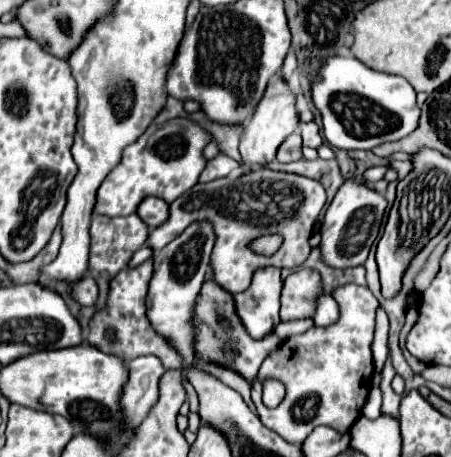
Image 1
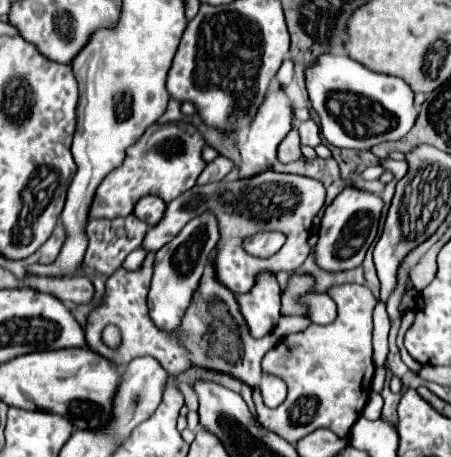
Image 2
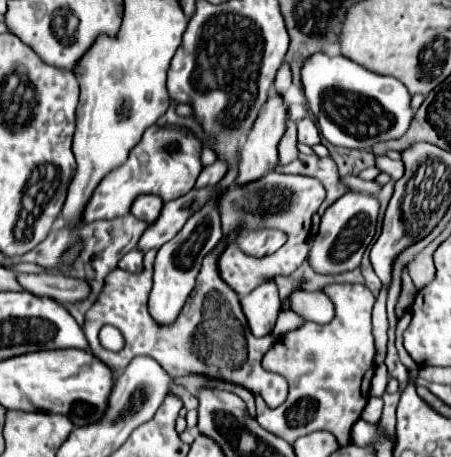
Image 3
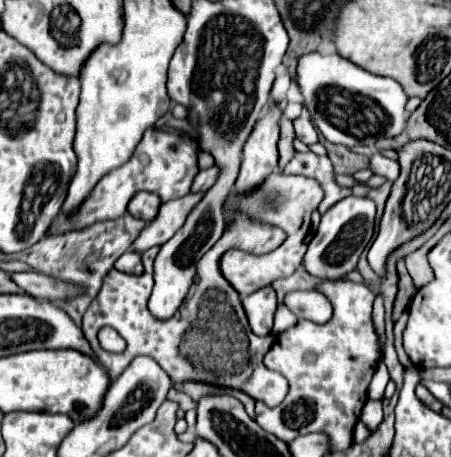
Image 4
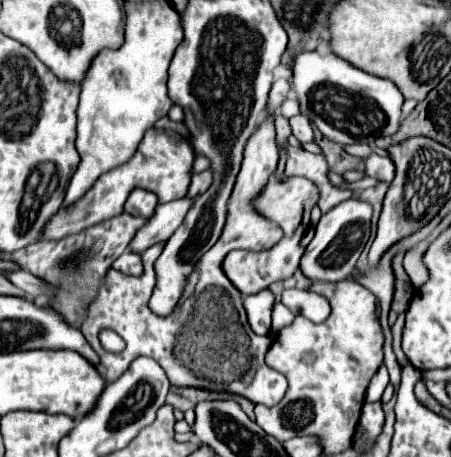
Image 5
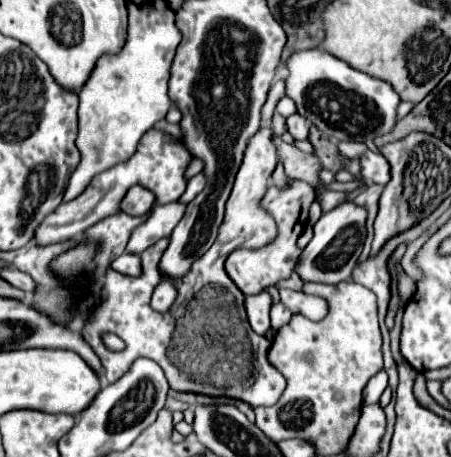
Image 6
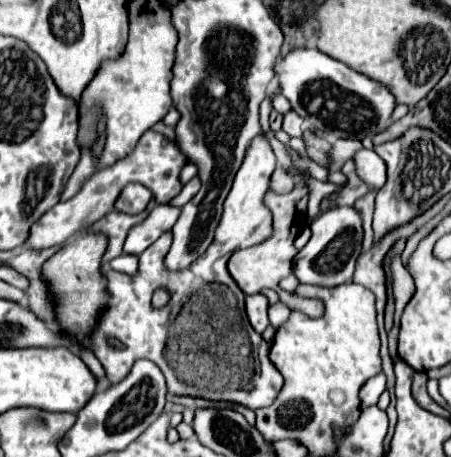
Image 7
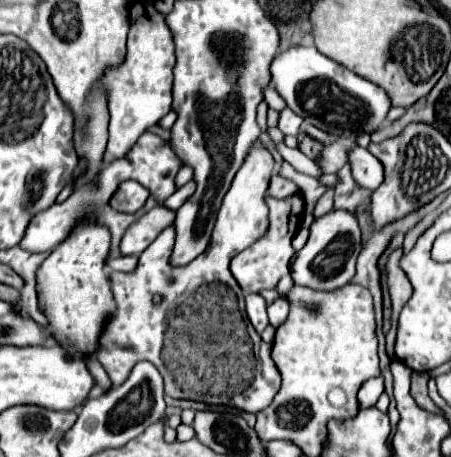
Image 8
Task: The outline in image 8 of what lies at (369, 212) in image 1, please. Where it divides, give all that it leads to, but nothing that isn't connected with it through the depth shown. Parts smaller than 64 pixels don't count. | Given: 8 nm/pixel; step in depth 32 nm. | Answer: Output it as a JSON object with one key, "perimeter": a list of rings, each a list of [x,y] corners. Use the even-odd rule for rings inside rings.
{"perimeter":[[[332,210],[310,226],[306,246],[292,258],[292,280],[296,286],[312,290],[334,290],[348,284],[354,276],[354,264],[362,250],[362,234],[358,220],[346,210]]]}

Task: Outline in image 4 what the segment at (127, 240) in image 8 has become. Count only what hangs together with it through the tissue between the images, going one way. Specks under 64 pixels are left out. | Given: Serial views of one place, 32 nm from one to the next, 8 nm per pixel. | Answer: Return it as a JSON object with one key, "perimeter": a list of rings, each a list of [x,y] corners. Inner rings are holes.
{"perimeter":[[[186,194],[184,198],[166,202],[158,208],[158,214],[152,222],[148,222],[140,236],[136,238],[136,244],[132,244],[132,250],[136,252],[146,252],[152,246],[162,246],[164,242],[168,242],[176,230],[184,224],[188,212],[196,206],[196,200],[200,200],[202,194]]]}

